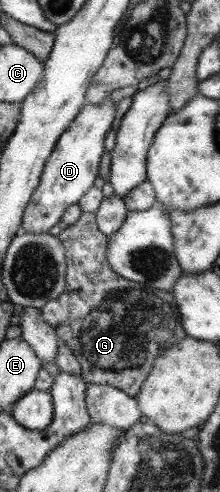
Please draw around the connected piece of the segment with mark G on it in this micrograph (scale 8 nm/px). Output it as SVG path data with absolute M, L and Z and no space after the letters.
M84 212L78 222L65 226L57 237L65 248L67 285L55 301L39 309L40 314L48 326L54 328L59 340L72 349L72 354L81 364L84 381L107 384L135 397L155 369L156 359L182 338L189 337L188 331L184 330L179 302L170 293L129 281L112 270L107 258L109 238L98 227L97 214Z

